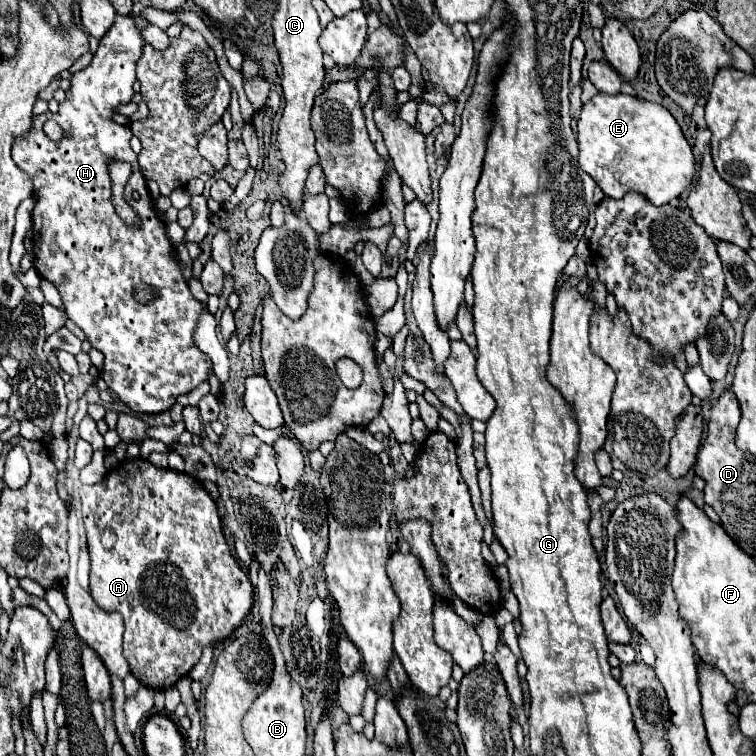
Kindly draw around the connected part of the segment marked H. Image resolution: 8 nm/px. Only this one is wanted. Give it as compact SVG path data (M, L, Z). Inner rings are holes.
M117 16L109 32L99 40L99 48L93 54L91 64L71 76L71 88L67 90L65 102L59 104L59 112L45 112L35 116L27 136L15 140L13 162L31 176L33 196L37 200L33 210L33 268L41 278L57 286L67 310L67 318L85 332L91 346L103 352L105 384L133 412L159 414L169 410L177 396L187 394L191 388L205 382L213 364L209 356L197 350L193 344L193 330L199 314L203 312L203 304L191 296L179 270L175 250L165 236L165 224L159 220L151 206L151 196L139 170L137 154L129 146L133 134L127 126L115 124L111 120L115 114L113 108L127 104L133 96L135 66L143 54L143 46L143 34L141 28L137 28L133 16ZM47 120L55 120L63 128L63 138L59 142L51 140L43 132L43 124ZM109 160L129 162L133 168L125 186L125 198L129 206L141 216L141 228L123 224L111 204L111 178L107 170ZM133 192L139 192L141 198L135 200ZM137 284L155 288L155 298L149 304L139 304L133 298L133 288Z

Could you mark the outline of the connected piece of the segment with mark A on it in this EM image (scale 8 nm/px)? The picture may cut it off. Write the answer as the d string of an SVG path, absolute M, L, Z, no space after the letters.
M127 458L123 460L117 470L109 472L103 482L93 486L81 486L81 504L83 504L83 520L87 530L87 544L91 554L91 574L89 574L89 592L99 608L105 612L119 612L125 620L125 638L123 638L123 652L131 666L131 674L147 688L153 690L165 690L169 686L175 686L183 676L189 674L189 670L197 664L201 658L201 650L207 644L215 644L223 638L227 638L249 614L253 606L253 584L245 570L237 564L235 556L231 554L231 548L223 536L221 518L217 512L215 500L205 492L201 482L191 478L189 474L175 472L169 468L155 468L151 462L143 458Z

